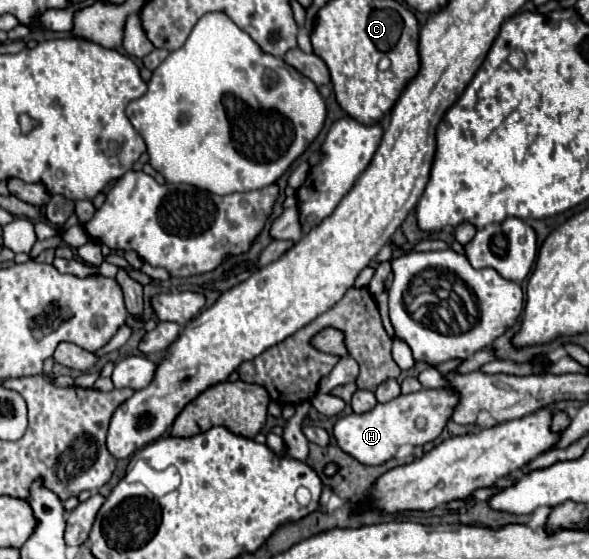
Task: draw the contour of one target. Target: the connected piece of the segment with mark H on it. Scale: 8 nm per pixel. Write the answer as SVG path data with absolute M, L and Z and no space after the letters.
M436 388L436 390L420 390L414 394L400 394L398 398L376 404L370 412L364 414L350 414L336 422L334 438L338 446L352 454L362 464L382 464L394 458L396 450L404 444L422 446L426 442L436 440L446 422L450 420L450 412L454 412L454 404L458 404L458 396L450 392L450 388Z

